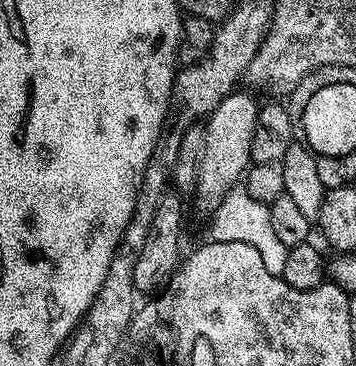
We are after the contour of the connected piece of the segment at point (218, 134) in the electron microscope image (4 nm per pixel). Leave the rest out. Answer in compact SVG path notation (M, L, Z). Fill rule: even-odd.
M235 92L225 98L217 108L210 113L205 123L206 143L202 153L202 163L198 166L198 206L206 212L212 212L224 200L230 189L237 187L243 181L244 175L252 163L252 136L258 127L260 102L250 94Z

